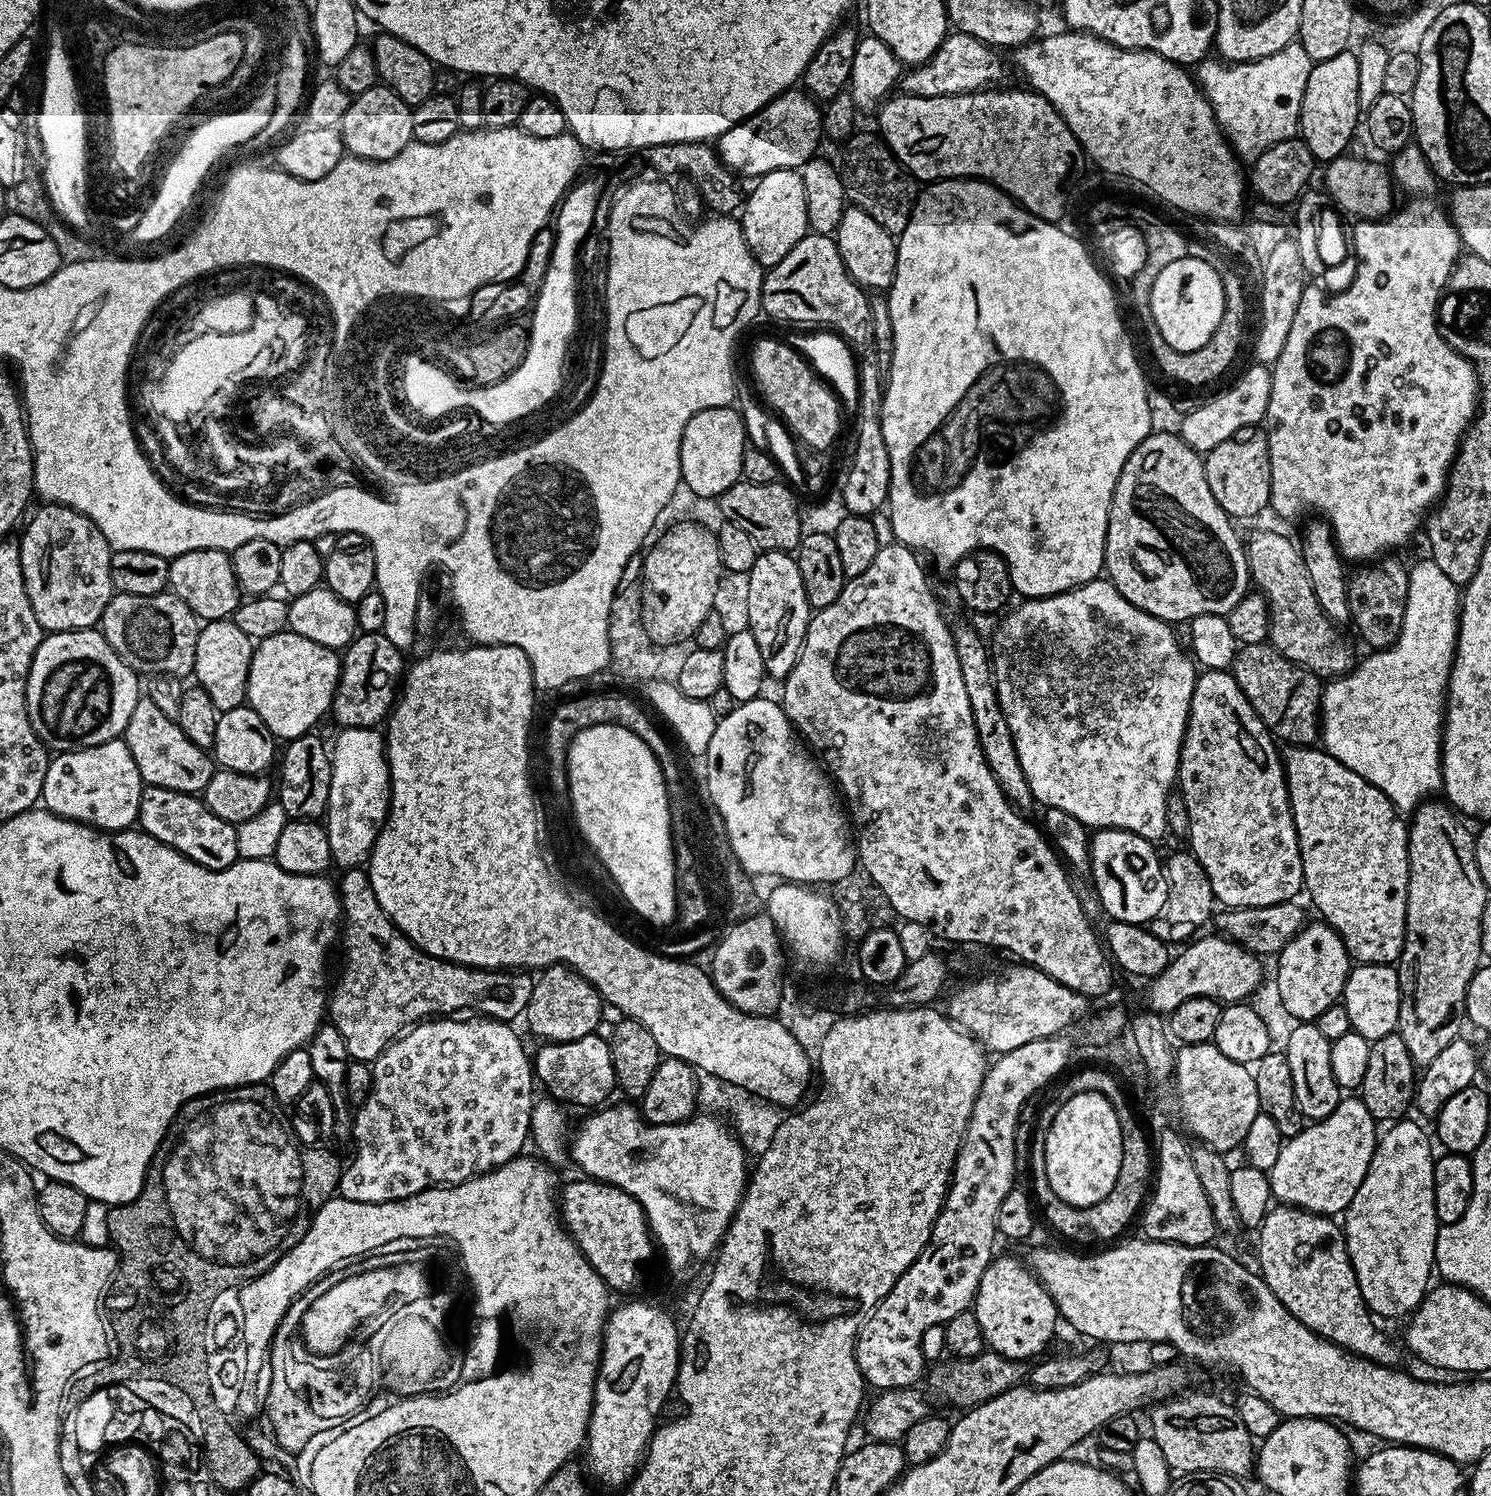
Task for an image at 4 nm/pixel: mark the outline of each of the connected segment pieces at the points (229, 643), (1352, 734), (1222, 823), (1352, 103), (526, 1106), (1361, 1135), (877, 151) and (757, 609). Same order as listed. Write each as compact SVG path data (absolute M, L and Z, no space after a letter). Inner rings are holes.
M231 618L210 620L201 627L192 670L195 683L202 690L206 690L206 694L210 694L210 702L214 702L217 712L234 710L247 701L248 675L253 651L253 640L244 631L238 630Z
M1424 558L1416 565L1408 568L1408 593L1406 594L1406 618L1402 618L1402 630L1398 638L1389 648L1369 651L1368 657L1364 661L1357 663L1350 674L1329 679L1323 685L1320 693L1320 735L1322 737L1322 747L1325 752L1330 753L1342 766L1354 770L1366 782L1378 786L1386 798L1396 807L1401 814L1411 814L1420 807L1421 803L1427 801L1433 794L1439 793L1442 788L1442 777L1440 775L1440 749L1442 747L1442 733L1444 730L1444 709L1446 707L1446 693L1448 690L1448 679L1452 673L1452 660L1456 657L1456 635L1460 629L1460 597L1461 589L1446 574L1442 574L1442 569L1434 563L1431 558Z
M1201 671L1196 677L1194 694L1190 698L1190 714L1188 715L1188 725L1186 734L1182 742L1180 751L1180 775L1178 777L1178 792L1186 802L1186 814L1190 818L1190 830L1186 837L1187 847L1192 853L1192 857L1206 870L1210 878L1210 886L1214 890L1217 901L1225 909L1233 908L1261 908L1262 906L1274 906L1275 904L1286 904L1297 899L1296 895L1301 895L1304 886L1304 875L1302 874L1302 854L1298 846L1298 834L1294 826L1292 817L1292 803L1288 797L1288 779L1284 776L1284 761L1281 749L1278 747L1268 727L1258 718L1254 706L1242 694L1236 679L1232 677L1231 671L1222 672Z
M1345 50L1342 54L1334 54L1334 58L1315 61L1302 98L1298 132L1317 161L1327 162L1345 155L1359 120L1361 123L1362 109L1358 102L1358 58L1355 51Z
M479 1014L473 1015L471 1017L473 1020L464 1020L468 1018L429 1018L420 1021L418 1024L412 1025L411 1028L407 1029L403 1034L396 1037L392 1043L386 1046L386 1050L382 1050L382 1054L378 1054L376 1060L371 1061L370 1067L372 1070L372 1088L368 1091L368 1096L364 1099L364 1103L359 1105L355 1109L354 1115L352 1117L352 1130L350 1133L350 1140L356 1143L356 1157L352 1160L352 1165L345 1167L340 1173L340 1186L338 1189L338 1196L342 1199L348 1199L350 1202L362 1202L364 1204L385 1204L391 1200L405 1200L410 1198L414 1194L419 1192L424 1192L427 1188L433 1186L447 1186L460 1184L464 1180L469 1180L472 1177L480 1176L486 1172L491 1171L494 1168L502 1166L504 1163L508 1163L511 1160L519 1157L521 1153L525 1150L524 1143L527 1145L530 1140L530 1129L532 1126L532 1105L534 1103L534 1095L532 1096L532 1084L534 1088L534 1064L528 1056L524 1053L524 1044L520 1041L520 1036L518 1033L512 1029L513 1025L511 1023L502 1020L493 1020L491 1016L481 1016Z
M1345 1095L1329 1116L1309 1123L1298 1135L1281 1143L1277 1162L1267 1173L1271 1195L1281 1205L1304 1208L1321 1216L1347 1212L1372 1161L1378 1139L1376 1128L1378 1121L1366 1110L1359 1095Z
M857 130L843 141L844 164L839 165L840 177L844 183L844 192L848 195L848 204L870 214L870 218L874 218L874 222L878 222L882 230L886 230L893 238L899 238L902 230L906 230L906 226L910 226L912 221L918 181L912 173L905 170L902 162L898 162L886 141L875 131L872 132Z
M761 551L748 576L747 631L752 632L758 641L758 650L762 650L762 662L766 662L768 676L776 679L776 682L783 682L798 662L810 619L806 590L802 586L802 574L796 565L795 555Z

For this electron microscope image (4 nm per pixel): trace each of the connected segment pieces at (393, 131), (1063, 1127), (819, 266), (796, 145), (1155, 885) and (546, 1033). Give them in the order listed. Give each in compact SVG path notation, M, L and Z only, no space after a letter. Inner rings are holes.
M377 86L366 90L362 94L351 97L348 101L346 114L338 125L338 131L344 140L344 147L353 157L361 160L389 160L397 156L408 144L413 143L412 131L414 122L412 121L412 108L398 94L394 94L387 86Z
M1072 1092L1068 1099L1059 1105L1060 1109L1052 1116L1052 1121L1048 1124L1048 1132L1043 1133L1044 1137L1044 1169L1050 1190L1056 1192L1056 1197L1060 1199L1061 1205L1070 1208L1089 1208L1106 1198L1110 1190L1114 1190L1114 1182L1118 1182L1116 1169L1122 1166L1124 1161L1124 1129L1118 1122L1118 1114L1114 1106L1102 1094L1097 1092ZM1068 1164L1080 1168L1083 1164L1089 1164L1092 1168L1104 1168L1108 1172L1076 1172L1071 1176L1068 1173Z
M809 234L800 239L798 246L794 246L782 262L765 271L760 306L765 317L808 324L804 326L827 326L849 345L867 345L873 337L869 297L864 292L846 270L839 243L832 236Z
M789 90L776 96L762 110L738 122L718 138L720 161L729 172L759 178L774 170L800 169L817 155L822 141L822 112L817 101L803 90Z
M1101 828L1091 833L1089 858L1091 860L1090 880L1094 885L1096 896L1100 900L1101 909L1108 912L1113 921L1147 925L1162 910L1162 902L1166 902L1168 883L1164 881L1162 856L1156 853L1157 845L1151 840L1142 838L1133 832L1117 828Z
M552 964L535 977L526 1021L528 1020L529 1030L534 1035L541 1036L541 1041L554 1044L570 1042L595 1033L598 1022L602 1019L600 1007L600 993L591 982L566 964Z

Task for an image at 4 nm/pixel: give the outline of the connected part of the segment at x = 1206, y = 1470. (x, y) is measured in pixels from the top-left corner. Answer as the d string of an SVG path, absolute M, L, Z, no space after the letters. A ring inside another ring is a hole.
M1192 1392L1189 1396L1176 1394L1167 1400L1159 1401L1151 1409L1152 1432L1150 1439L1162 1450L1169 1469L1180 1474L1223 1474L1233 1478L1244 1478L1254 1468L1254 1438L1242 1426L1242 1418L1231 1403L1223 1404L1216 1396L1207 1396L1204 1392Z

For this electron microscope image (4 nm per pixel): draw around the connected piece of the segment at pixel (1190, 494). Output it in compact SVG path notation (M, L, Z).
M1153 431L1132 451L1130 458L1126 458L1126 466L1122 466L1122 474L1114 486L1114 498L1110 502L1110 518L1108 519L1106 546L1104 547L1106 576L1107 579L1112 581L1112 585L1118 590L1118 594L1122 594L1122 598L1126 598L1126 602L1130 602L1136 608L1146 610L1146 614L1150 614L1159 620L1190 622L1195 616L1201 616L1202 614L1227 616L1238 605L1239 600L1250 592L1246 548L1242 543L1242 536L1240 540L1235 526L1232 525L1235 524L1233 517L1224 512L1222 506L1218 506L1214 494L1210 494L1210 482L1206 482L1206 470L1204 469L1201 453L1192 449L1185 442L1183 436L1175 431L1172 432Z

